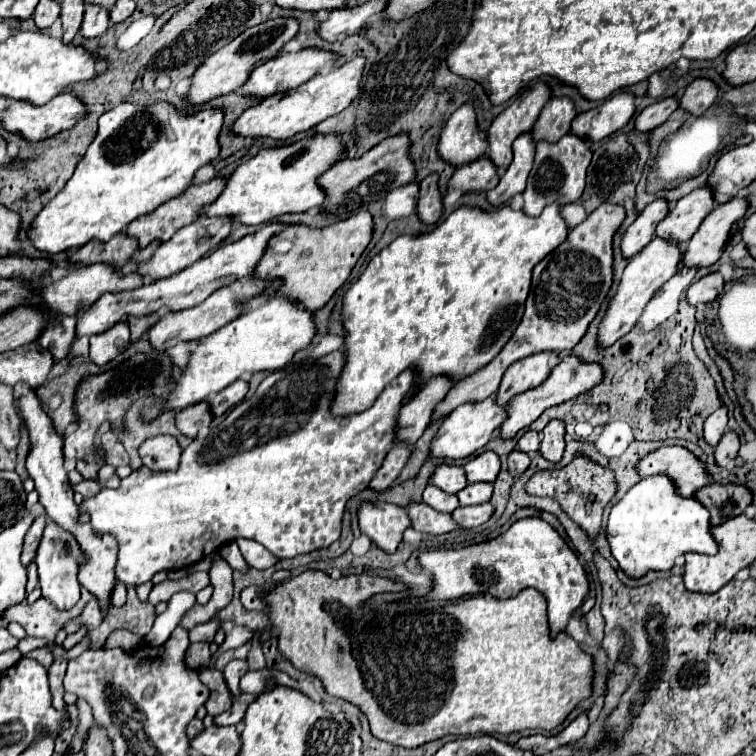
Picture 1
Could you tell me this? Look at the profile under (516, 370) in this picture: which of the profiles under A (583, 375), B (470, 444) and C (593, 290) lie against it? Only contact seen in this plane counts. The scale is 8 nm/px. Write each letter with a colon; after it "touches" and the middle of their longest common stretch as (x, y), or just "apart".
A: touches (531, 388)
B: touches (498, 401)
C: touches (521, 359)

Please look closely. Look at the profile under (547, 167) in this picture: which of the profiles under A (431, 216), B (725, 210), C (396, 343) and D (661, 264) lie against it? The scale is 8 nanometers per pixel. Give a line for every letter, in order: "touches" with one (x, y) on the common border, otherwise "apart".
A: apart
B: apart
C: touches (542, 209)
D: apart

